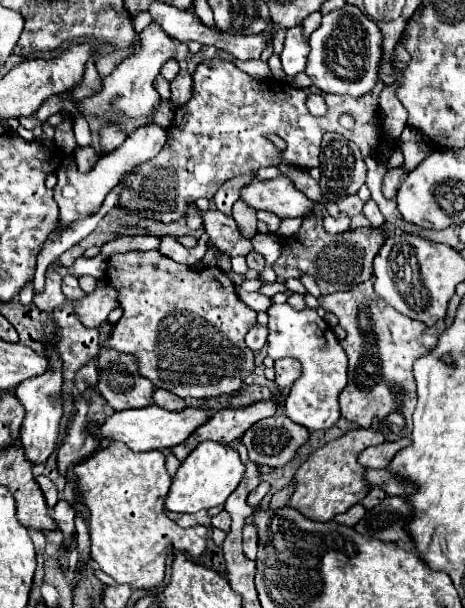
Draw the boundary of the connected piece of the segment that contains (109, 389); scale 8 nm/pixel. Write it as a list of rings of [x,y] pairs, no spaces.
[[[102,324],[98,330],[100,330],[100,352],[98,352],[98,358],[96,358],[96,368],[98,368],[98,384],[96,384],[96,388],[98,388],[98,392],[106,398],[106,402],[114,410],[150,406],[152,404],[154,386],[152,386],[152,382],[148,378],[144,378],[138,372],[136,358],[132,354],[124,354],[124,352],[118,352],[118,350],[106,346],[108,336],[112,334],[112,326]]]

